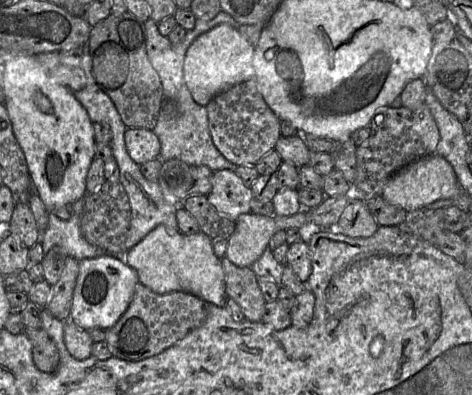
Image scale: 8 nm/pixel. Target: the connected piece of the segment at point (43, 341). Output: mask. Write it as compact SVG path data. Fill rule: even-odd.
M25 328L23 333L32 343L32 357L35 366L46 373L56 371L60 361L59 351L47 332L42 328Z

